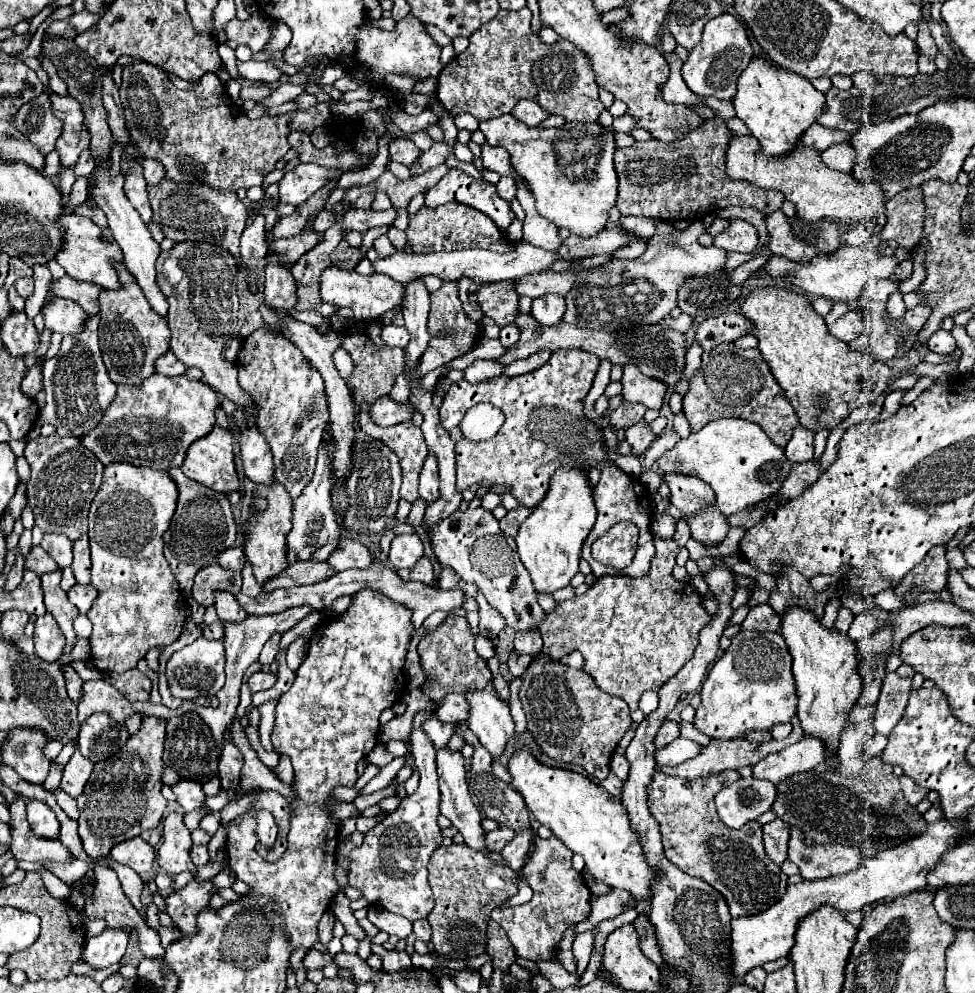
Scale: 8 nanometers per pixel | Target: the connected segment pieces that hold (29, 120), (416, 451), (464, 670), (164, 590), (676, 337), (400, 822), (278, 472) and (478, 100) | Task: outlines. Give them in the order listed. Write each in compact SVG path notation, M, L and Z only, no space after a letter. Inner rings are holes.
M47 87L31 103L21 105L17 115L13 115L13 127L23 133L43 155L49 155L55 149L55 141L61 135L61 121L53 115L49 103L51 89Z
M367 415L361 421L361 427L365 429L367 435L381 439L385 445L389 445L397 453L397 457L401 459L401 469L403 469L401 499L415 503L419 499L419 493L417 493L419 471L425 463L425 455L429 455L421 429L413 425L411 421L399 423L393 427L377 427Z
M449 617L433 635L421 639L419 643L419 655L425 675L433 679L433 687L429 691L429 697L437 703L447 693L465 693L469 687L481 689L491 679L491 671L487 669L487 663L483 657L477 655L473 647L473 633L465 619L461 617Z
M111 463L103 471L103 483L89 511L89 541L91 541L91 585L97 587L97 599L87 617L93 623L89 637L91 663L101 673L123 673L137 665L151 647L171 645L187 621L185 599L179 583L163 557L163 531L175 513L177 487L167 471L143 469L129 463Z
M517 315L515 325L521 329L521 337L513 347L507 347L507 351L495 359L501 365L509 365L517 359L525 359L527 355L533 355L535 351L557 351L559 347L577 347L591 351L599 355L601 359L607 359L611 363L635 363L643 375L655 377L667 385L675 385L681 377L681 369L685 363L685 337L683 333L665 329L661 325L645 325L645 327L633 327L627 331L617 331L617 333L607 333L607 331L595 331L595 329L583 329L583 327L573 327L569 323L559 323L553 327L541 327L533 317L529 315Z
M421 709L413 717L411 731L411 753L419 771L419 789L407 795L401 805L379 821L369 833L361 847L353 847L349 841L339 843L337 853L351 859L349 865L349 885L355 885L367 901L379 901L379 905L391 913L409 913L409 917L425 919L435 901L431 897L431 887L427 881L427 865L431 851L441 847L441 829L437 825L439 815L439 787L437 787L437 767L435 767L435 747L427 737L423 723L433 717L433 709Z
M257 329L245 339L235 363L243 391L261 407L257 425L271 445L275 479L283 483L291 499L297 499L313 477L321 433L329 421L323 379L293 343L265 329Z
M499 9L499 13L479 27L469 37L469 47L443 67L437 77L439 103L451 113L471 113L479 121L505 115L519 99L535 99L551 115L561 115L565 121L595 121L603 111L599 89L585 59L567 39L547 45L531 29L531 11Z

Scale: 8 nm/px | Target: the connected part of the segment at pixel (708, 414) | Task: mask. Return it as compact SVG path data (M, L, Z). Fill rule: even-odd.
M721 343L703 353L703 363L697 377L691 379L689 391L683 397L683 413L693 431L703 429L709 421L723 417L739 417L755 421L767 437L785 447L791 439L791 429L799 423L789 399L773 379L769 365L757 349L735 349L733 343Z

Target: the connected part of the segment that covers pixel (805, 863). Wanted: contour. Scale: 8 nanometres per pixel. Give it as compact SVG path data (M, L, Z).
M797 827L791 829L789 839L789 861L799 867L799 873L805 879L825 879L835 875L845 875L859 867L863 861L859 847L847 845L805 845Z

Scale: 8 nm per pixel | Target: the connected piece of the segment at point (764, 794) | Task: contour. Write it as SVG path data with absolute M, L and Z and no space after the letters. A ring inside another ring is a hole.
M741 777L737 783L721 789L715 795L715 805L719 819L727 827L739 829L757 819L761 813L769 811L773 799L777 799L777 787L773 783Z

